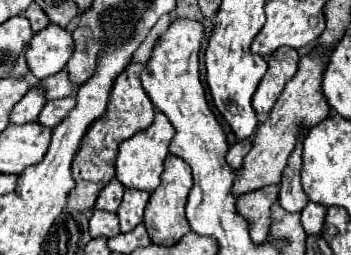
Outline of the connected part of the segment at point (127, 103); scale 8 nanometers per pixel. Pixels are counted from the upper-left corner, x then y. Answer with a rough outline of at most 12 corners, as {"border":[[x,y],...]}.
{"border":[[142,63],[114,79],[104,117],[72,161],[66,211],[94,207],[114,179],[118,143],[148,127]]}

